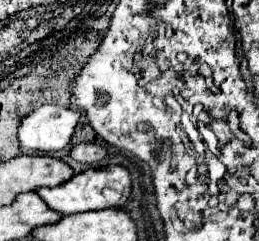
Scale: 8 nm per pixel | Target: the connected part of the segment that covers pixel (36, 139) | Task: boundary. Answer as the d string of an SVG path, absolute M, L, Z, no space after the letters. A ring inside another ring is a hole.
M57 104L33 110L19 126L21 146L37 152L55 152L71 142L81 114Z

